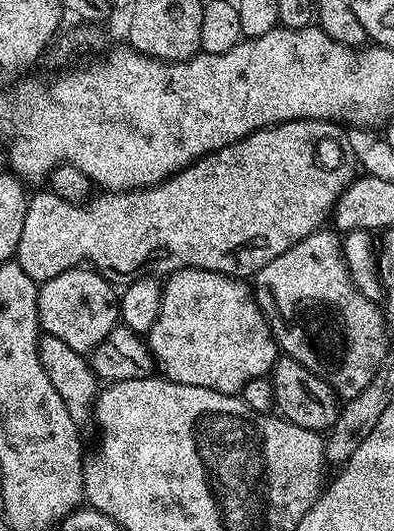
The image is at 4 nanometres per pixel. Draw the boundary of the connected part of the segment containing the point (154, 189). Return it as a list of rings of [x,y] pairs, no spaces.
[[[286,121],[280,125],[270,125],[264,129],[258,129],[250,133],[248,137],[242,137],[237,143],[229,147],[221,147],[216,153],[207,153],[200,161],[187,165],[180,173],[173,174],[160,185],[153,185],[150,189],[133,189],[130,191],[103,191],[100,197],[92,196],[86,203],[78,201],[66,201],[52,191],[34,194],[28,203],[28,211],[25,214],[25,225],[22,228],[21,239],[17,252],[17,260],[20,267],[36,283],[42,283],[61,275],[61,271],[78,269],[83,266],[90,266],[95,272],[103,276],[107,281],[118,283],[126,287],[134,281],[143,278],[163,279],[179,269],[208,269],[214,273],[225,273],[228,277],[240,279],[254,278],[256,273],[265,267],[281,251],[289,251],[293,243],[305,239],[310,233],[318,233],[323,221],[332,216],[337,199],[347,190],[348,185],[357,176],[357,162],[351,150],[350,136],[343,133],[344,126],[334,121]]]

